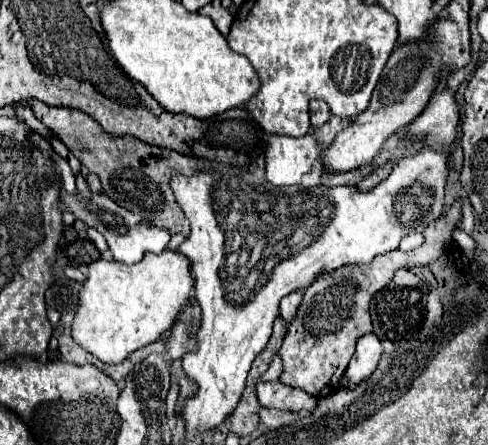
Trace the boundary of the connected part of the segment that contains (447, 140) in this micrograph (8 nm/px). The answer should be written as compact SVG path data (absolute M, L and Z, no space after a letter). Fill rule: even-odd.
M439 88L439 94L433 92L423 114L413 124L409 124L407 138L423 134L427 146L433 148L449 146L451 152L455 144L457 122L459 122L459 106L455 102L455 96L447 88Z

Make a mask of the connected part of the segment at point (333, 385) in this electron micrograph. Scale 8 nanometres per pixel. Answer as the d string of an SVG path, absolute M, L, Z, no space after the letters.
M457 200L447 214L439 216L437 222L431 222L425 230L425 242L409 252L393 250L377 256L369 264L347 264L331 272L321 272L309 288L305 288L305 296L301 306L297 308L295 318L289 322L287 334L283 338L283 346L279 348L279 358L283 360L283 372L279 382L301 388L315 398L325 398L337 392L339 380L345 374L345 368L355 352L355 342L365 332L371 332L371 316L369 316L369 302L375 292L385 288L393 278L397 268L413 268L417 264L429 264L437 260L447 244L451 242L451 230L457 226L461 216L461 202Z

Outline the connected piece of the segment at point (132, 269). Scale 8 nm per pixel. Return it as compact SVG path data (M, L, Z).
M163 250L161 254L145 252L141 262L123 264L117 260L99 258L89 264L87 280L79 292L79 306L71 324L73 340L93 356L97 356L103 364L121 364L135 350L157 342L177 320L177 312L187 304L193 290L193 278L189 272L189 260L179 256L175 250Z

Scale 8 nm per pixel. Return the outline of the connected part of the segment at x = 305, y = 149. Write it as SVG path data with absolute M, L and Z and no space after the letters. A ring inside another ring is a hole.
M311 134L301 138L293 136L269 136L267 138L267 152L265 152L265 180L275 186L297 186L303 174L311 172L313 162L319 158L321 150L317 140Z

